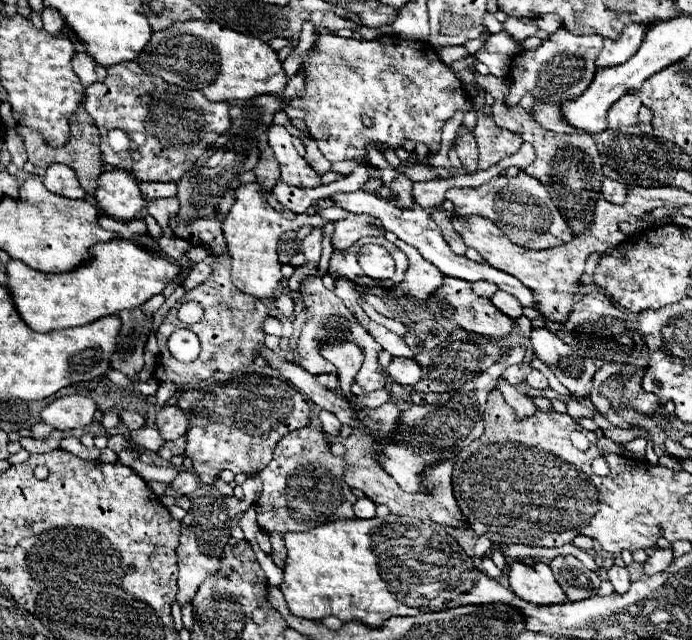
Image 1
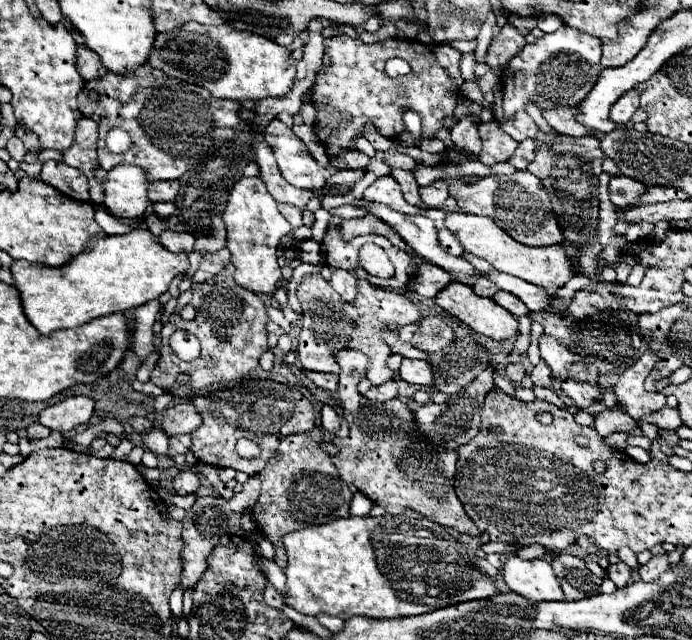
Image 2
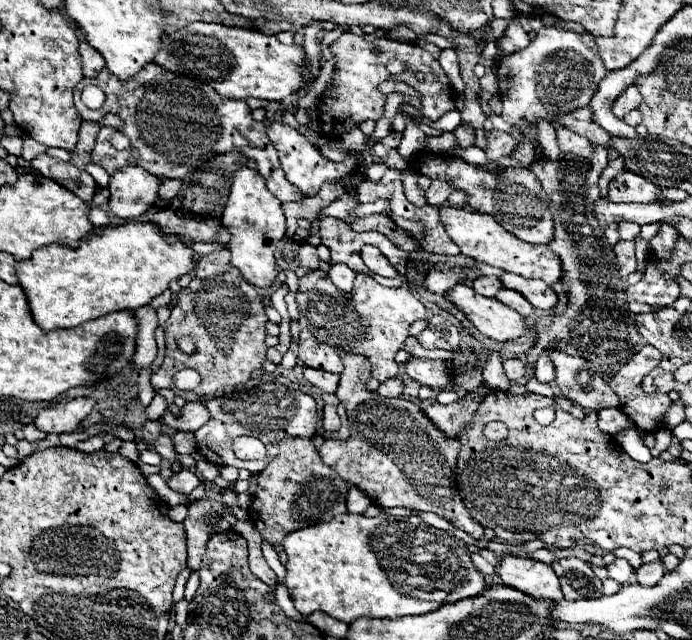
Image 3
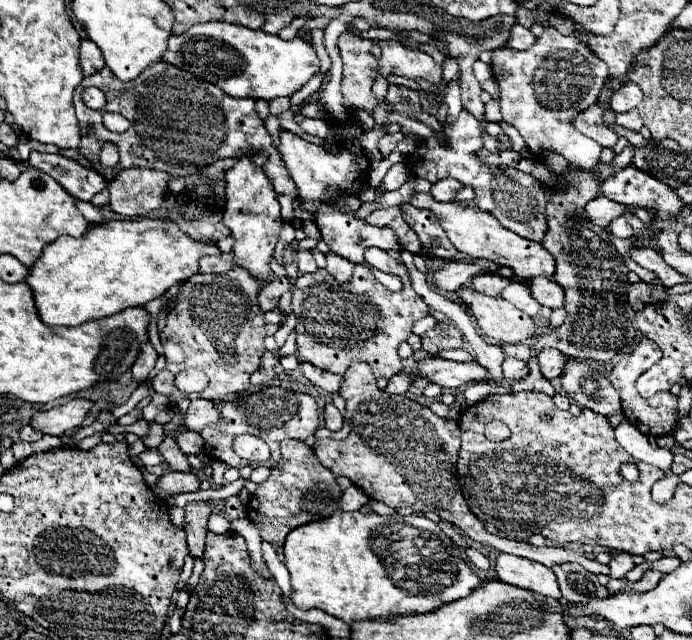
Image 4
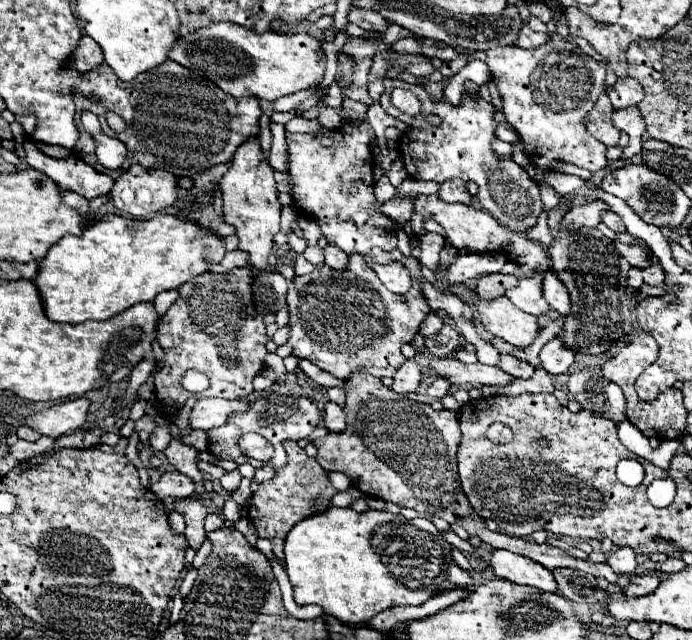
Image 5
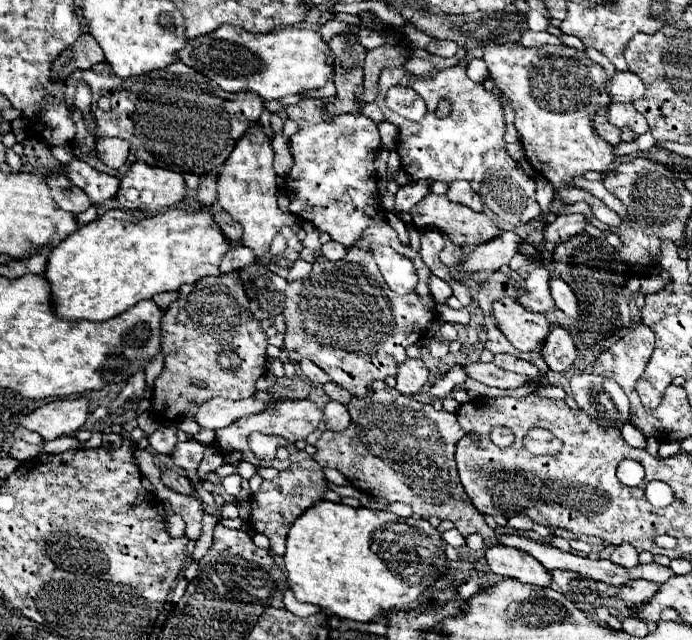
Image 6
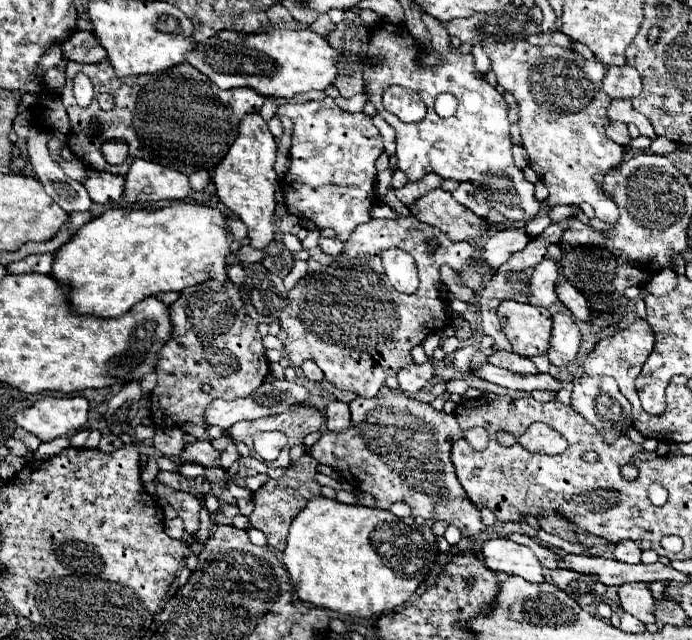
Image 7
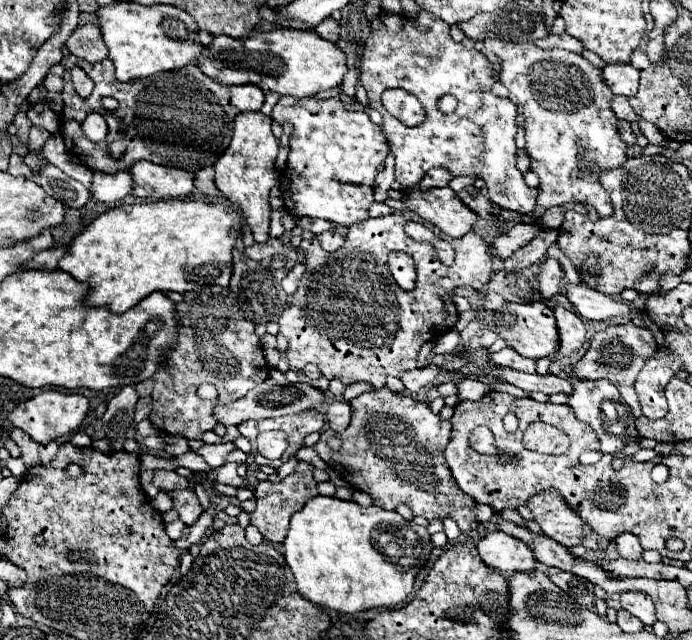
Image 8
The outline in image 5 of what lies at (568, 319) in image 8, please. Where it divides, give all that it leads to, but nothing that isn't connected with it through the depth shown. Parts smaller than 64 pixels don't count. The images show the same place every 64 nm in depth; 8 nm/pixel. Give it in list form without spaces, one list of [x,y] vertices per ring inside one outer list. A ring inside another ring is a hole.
[[[554,336],[542,350],[540,350],[540,366],[548,374],[566,374],[574,362],[574,352],[566,350],[558,336]]]

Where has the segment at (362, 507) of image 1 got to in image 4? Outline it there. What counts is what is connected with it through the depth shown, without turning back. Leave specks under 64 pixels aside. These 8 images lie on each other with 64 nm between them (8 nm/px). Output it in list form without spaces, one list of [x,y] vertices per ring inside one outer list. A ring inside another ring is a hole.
[[[350,486],[344,490],[342,494],[342,500],[340,500],[340,508],[342,510],[360,510],[362,506],[366,506],[370,502],[370,498],[360,492],[356,486]]]

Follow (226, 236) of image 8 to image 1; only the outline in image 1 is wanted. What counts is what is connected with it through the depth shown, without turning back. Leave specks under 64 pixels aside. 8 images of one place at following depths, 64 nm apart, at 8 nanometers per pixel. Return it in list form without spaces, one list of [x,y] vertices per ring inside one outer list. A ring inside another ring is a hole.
[[[118,238],[96,244],[92,248],[92,258],[84,266],[64,274],[36,272],[20,260],[10,260],[6,266],[6,288],[20,318],[34,332],[52,332],[56,328],[84,326],[98,318],[114,316],[124,308],[138,308],[154,294],[162,292],[178,272],[180,266],[170,260],[148,254],[148,250],[136,246],[132,240]]]

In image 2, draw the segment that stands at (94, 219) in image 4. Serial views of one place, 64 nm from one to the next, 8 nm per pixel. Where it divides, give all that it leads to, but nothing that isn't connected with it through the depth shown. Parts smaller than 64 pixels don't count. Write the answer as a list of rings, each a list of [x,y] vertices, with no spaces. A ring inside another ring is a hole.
[[[98,208],[96,210],[96,222],[100,224],[100,228],[106,232],[106,234],[128,234],[128,232],[132,232],[132,226],[128,226],[128,224],[124,224],[122,220],[118,220],[118,218],[112,218],[112,214],[108,214],[106,210],[102,210],[102,208]]]

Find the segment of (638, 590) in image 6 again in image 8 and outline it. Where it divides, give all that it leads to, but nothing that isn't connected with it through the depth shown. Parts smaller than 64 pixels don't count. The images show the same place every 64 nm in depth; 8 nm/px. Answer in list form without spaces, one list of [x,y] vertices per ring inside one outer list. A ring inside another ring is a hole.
[[[622,592],[620,602],[622,602],[622,608],[626,612],[640,618],[644,624],[654,624],[656,622],[654,602],[650,600],[648,594],[644,594],[644,592]]]

